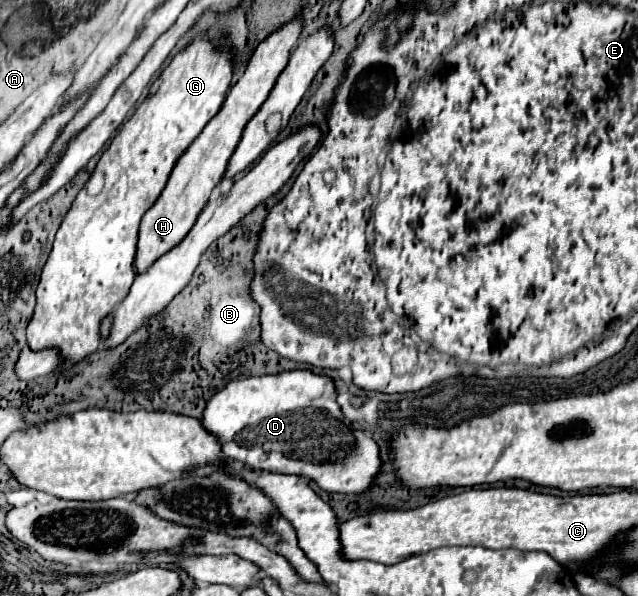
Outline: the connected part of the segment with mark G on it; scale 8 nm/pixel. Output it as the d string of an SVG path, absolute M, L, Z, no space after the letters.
M195 39L163 69L159 79L151 85L147 99L137 107L133 117L127 123L123 123L119 133L113 137L111 145L103 151L93 170L93 172L101 171L105 175L103 191L88 194L85 184L73 201L69 213L65 215L55 235L49 259L43 267L37 285L37 307L27 325L27 343L33 351L57 347L61 355L67 359L63 365L67 369L99 347L101 319L107 313L111 313L117 303L125 299L135 279L133 261L137 251L137 231L141 217L149 207L153 207L153 203L165 189L167 179L179 157L187 151L187 147L199 137L203 127L221 109L223 97L231 83L231 57L233 55L229 47L215 47L215 43L207 39Z

